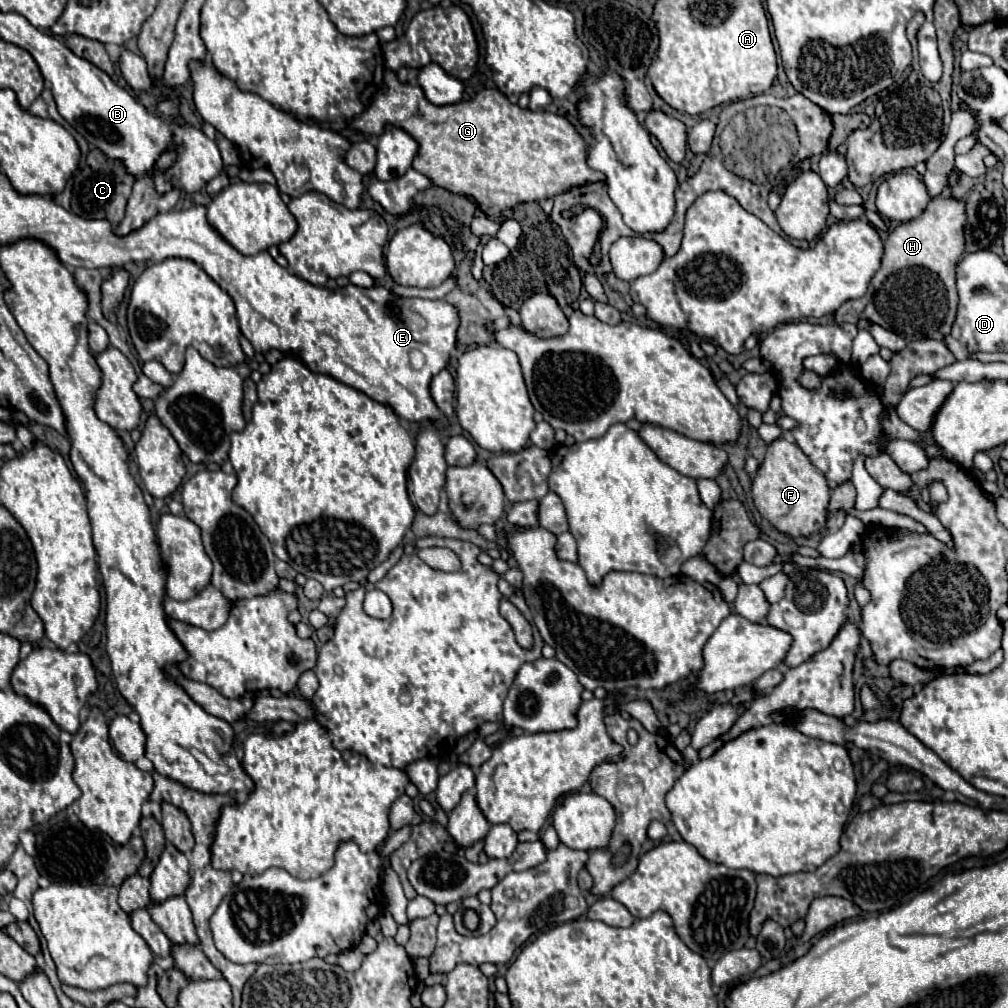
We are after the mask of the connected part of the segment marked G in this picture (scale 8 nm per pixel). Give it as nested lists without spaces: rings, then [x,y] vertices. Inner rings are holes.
[[[386,70],[384,84],[370,102],[370,106],[360,116],[348,120],[348,126],[358,134],[380,136],[384,132],[384,126],[388,124],[406,130],[418,142],[418,154],[412,162],[414,170],[424,174],[434,186],[446,188],[454,194],[472,196],[482,208],[482,212],[496,220],[502,220],[504,212],[520,202],[538,202],[544,198],[554,198],[556,194],[566,192],[574,186],[604,180],[602,172],[588,168],[584,140],[580,134],[576,134],[576,130],[566,118],[556,116],[552,112],[532,112],[528,108],[520,108],[496,88],[484,88],[472,100],[434,106],[426,100],[420,86],[402,84],[396,72]]]

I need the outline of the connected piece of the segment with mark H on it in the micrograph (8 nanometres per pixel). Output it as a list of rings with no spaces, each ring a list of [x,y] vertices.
[[[944,192],[928,204],[920,218],[894,228],[884,242],[882,266],[874,274],[868,292],[862,298],[844,302],[834,312],[834,322],[856,324],[860,318],[868,318],[908,342],[916,340],[916,332],[918,336],[944,340],[958,308],[956,264],[964,252],[964,222],[964,204]]]

